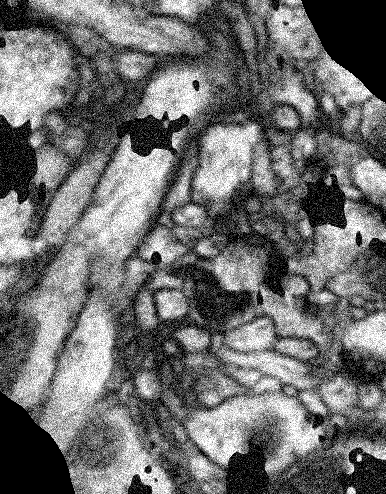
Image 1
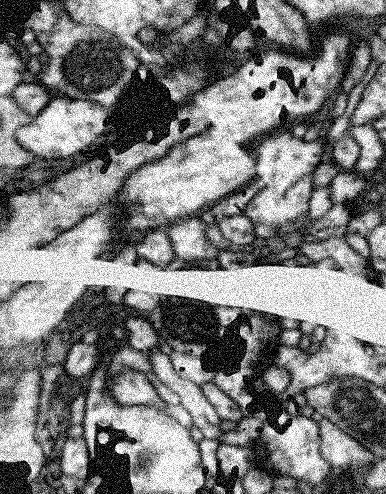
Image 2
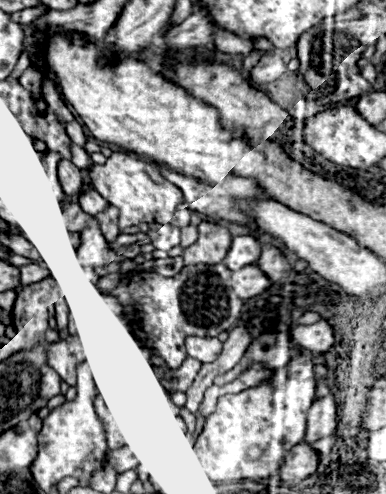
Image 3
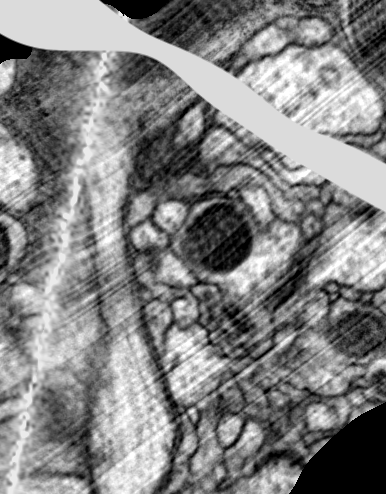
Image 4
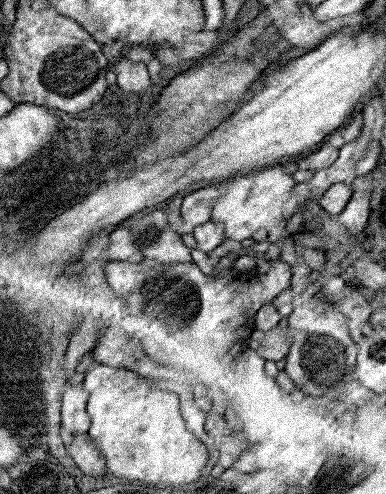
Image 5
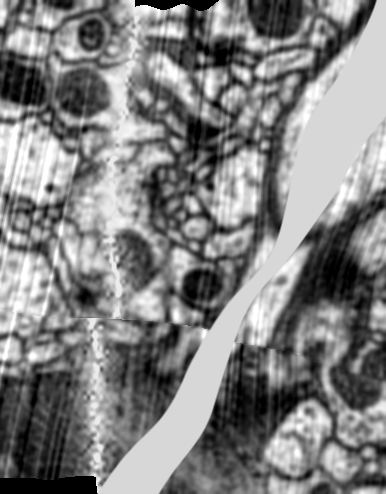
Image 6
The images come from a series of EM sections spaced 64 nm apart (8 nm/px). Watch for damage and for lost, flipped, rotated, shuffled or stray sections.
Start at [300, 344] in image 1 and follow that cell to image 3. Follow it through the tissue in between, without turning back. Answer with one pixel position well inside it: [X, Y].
[180, 380]

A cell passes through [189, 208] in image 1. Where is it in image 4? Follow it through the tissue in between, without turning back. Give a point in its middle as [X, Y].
[186, 312]

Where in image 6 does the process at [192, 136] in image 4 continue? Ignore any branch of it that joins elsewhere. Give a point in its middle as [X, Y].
[39, 353]

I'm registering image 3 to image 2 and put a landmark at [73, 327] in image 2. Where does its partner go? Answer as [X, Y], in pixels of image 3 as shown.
[328, 301]

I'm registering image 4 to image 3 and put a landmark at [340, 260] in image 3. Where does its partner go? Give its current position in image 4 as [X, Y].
[113, 153]

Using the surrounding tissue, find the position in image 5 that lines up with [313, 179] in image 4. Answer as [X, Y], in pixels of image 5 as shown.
[196, 412]

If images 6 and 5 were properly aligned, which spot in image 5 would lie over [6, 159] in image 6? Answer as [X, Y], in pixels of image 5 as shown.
[276, 440]

